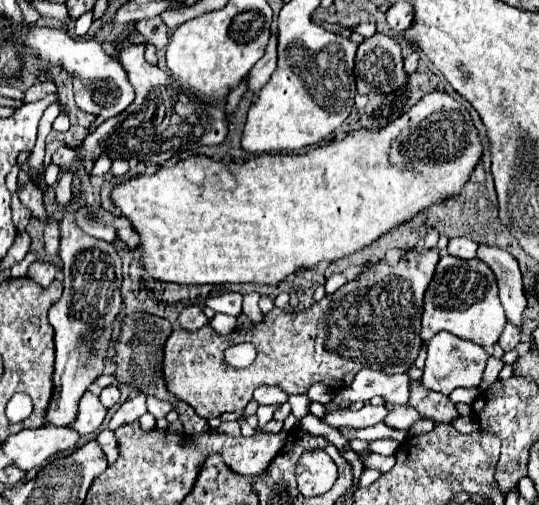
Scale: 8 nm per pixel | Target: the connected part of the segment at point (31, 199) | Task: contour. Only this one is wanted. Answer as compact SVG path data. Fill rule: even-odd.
M30 179L26 185L18 185L18 195L20 195L20 201L40 219L44 219L44 205L42 205L42 191L36 187L36 183Z

